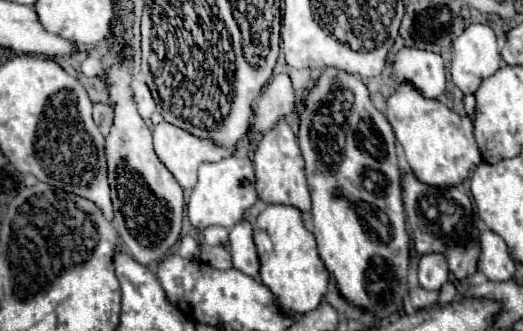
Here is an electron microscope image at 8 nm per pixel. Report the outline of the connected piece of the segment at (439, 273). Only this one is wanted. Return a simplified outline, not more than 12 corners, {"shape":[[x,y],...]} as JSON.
{"shape":[[434,252],[418,262],[418,280],[440,290],[448,280],[446,260]]}

